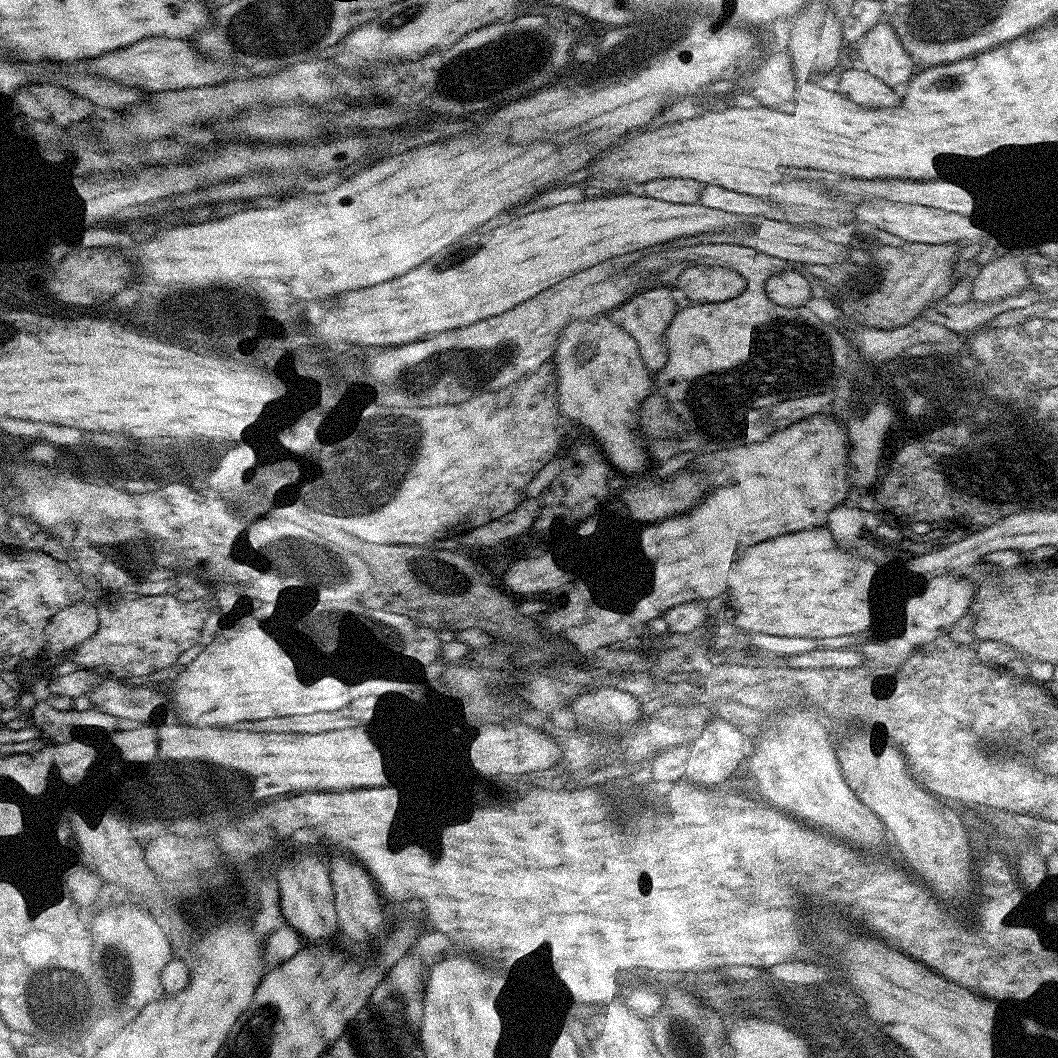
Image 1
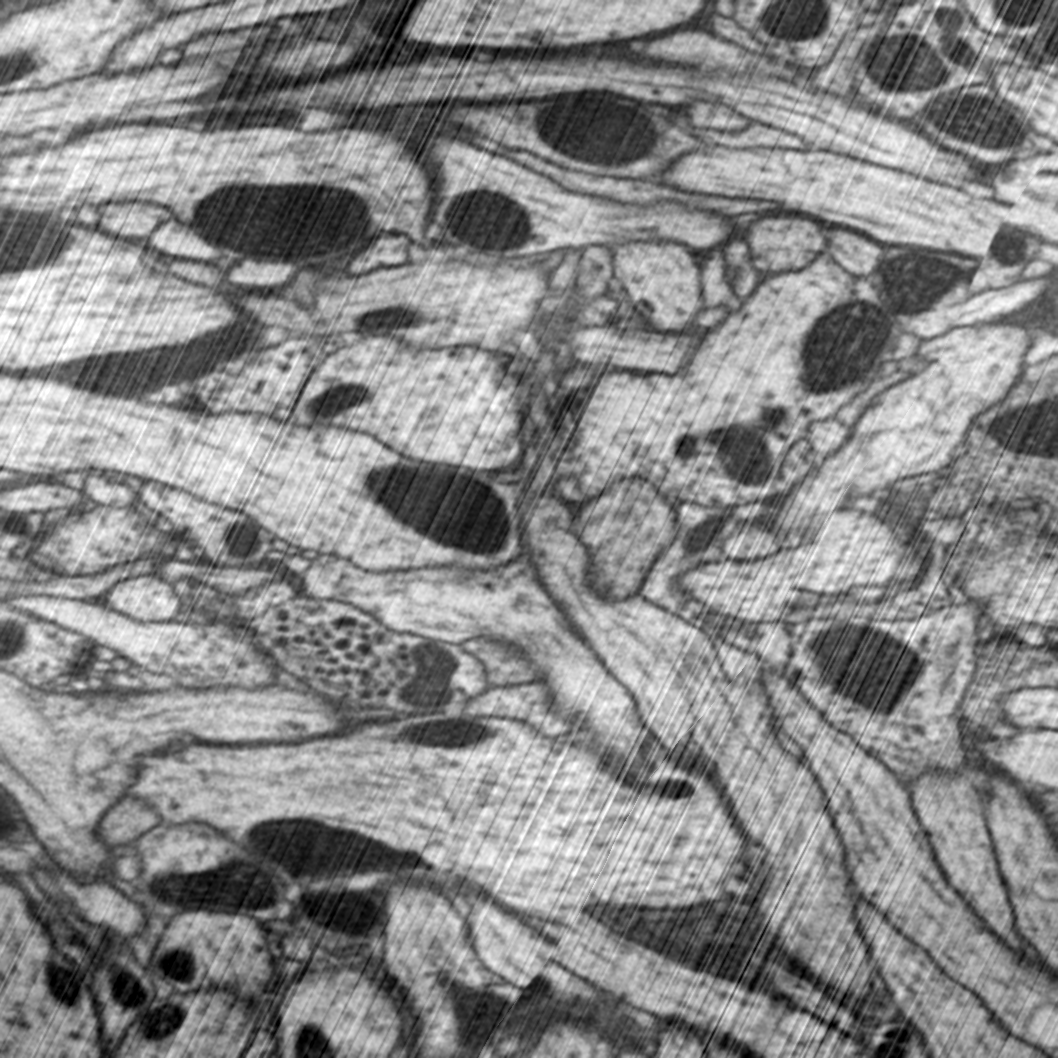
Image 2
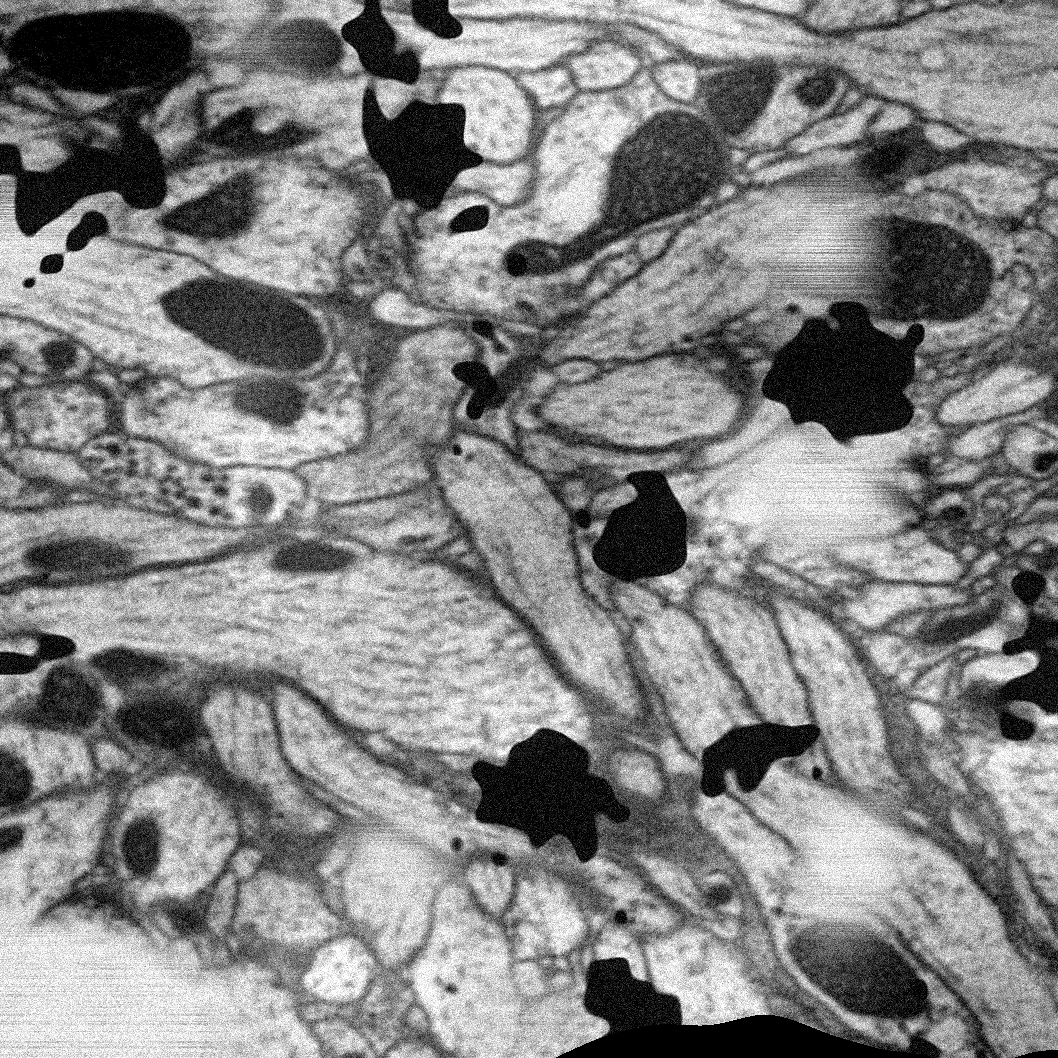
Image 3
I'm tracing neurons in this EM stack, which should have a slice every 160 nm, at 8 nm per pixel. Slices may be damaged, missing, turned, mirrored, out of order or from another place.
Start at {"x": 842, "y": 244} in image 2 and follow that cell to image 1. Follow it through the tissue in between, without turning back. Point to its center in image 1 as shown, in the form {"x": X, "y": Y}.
{"x": 791, "y": 290}

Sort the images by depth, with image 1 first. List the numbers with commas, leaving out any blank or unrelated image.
1, 3, 2

